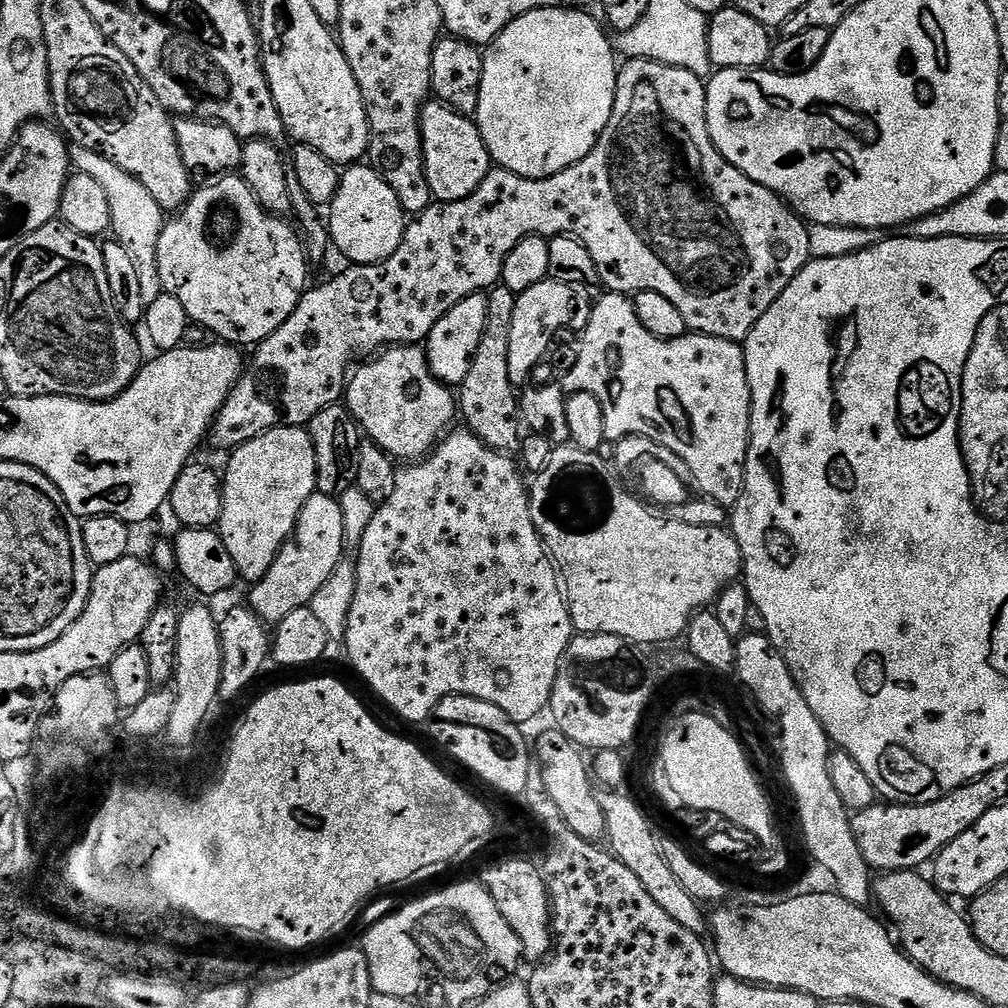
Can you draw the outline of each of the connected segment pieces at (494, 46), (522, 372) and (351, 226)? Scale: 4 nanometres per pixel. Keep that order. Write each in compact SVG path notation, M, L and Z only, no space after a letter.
M539 8L510 22L510 26L487 45L474 119L489 154L499 167L522 178L541 180L582 162L582 158L594 150L602 130L606 130L606 122L610 122L616 97L618 56L607 35L601 21L587 11Z
M546 279L538 282L538 286L530 286L530 290L519 293L514 306L514 322L510 326L510 378L512 383L520 386L524 379L540 364L540 359L548 352L556 332L560 332L572 320L572 307L578 301L577 293L570 290L570 286L562 286L562 282L554 279Z
M360 162L343 169L338 194L326 212L330 244L352 264L377 264L394 254L404 237L406 214L375 168Z

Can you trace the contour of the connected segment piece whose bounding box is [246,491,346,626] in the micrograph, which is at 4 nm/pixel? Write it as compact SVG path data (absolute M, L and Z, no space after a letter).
M315 491L310 498L306 498L306 506L300 512L292 539L282 546L278 558L274 558L274 566L270 566L262 579L251 585L252 593L246 600L247 607L265 624L280 624L282 618L290 614L290 610L311 605L314 594L318 594L318 590L326 586L326 578L330 578L330 574L345 556L342 506L339 499Z

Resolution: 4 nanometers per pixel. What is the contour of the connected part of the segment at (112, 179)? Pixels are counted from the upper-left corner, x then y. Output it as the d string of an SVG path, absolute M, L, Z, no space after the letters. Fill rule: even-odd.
M73 147L70 160L75 171L90 174L106 190L106 198L110 198L110 218L112 219L111 235L130 254L134 262L134 271L138 273L138 287L142 289L142 298L148 305L162 293L160 275L158 274L158 238L162 238L162 230L166 223L166 213L158 202L150 195L150 190L138 182L122 166L118 166L110 158L98 154L89 148Z

